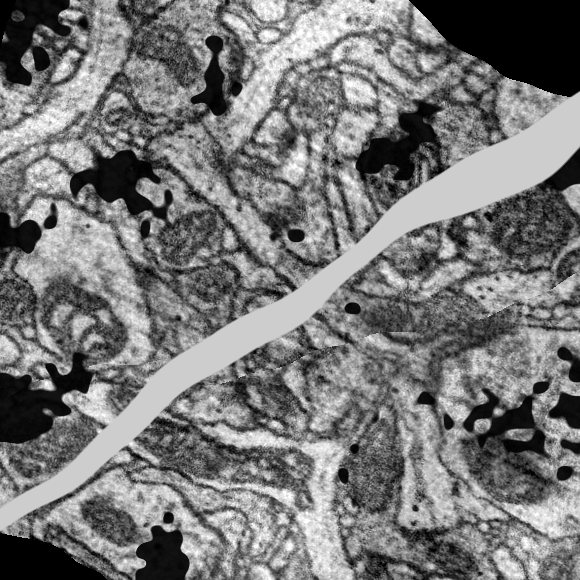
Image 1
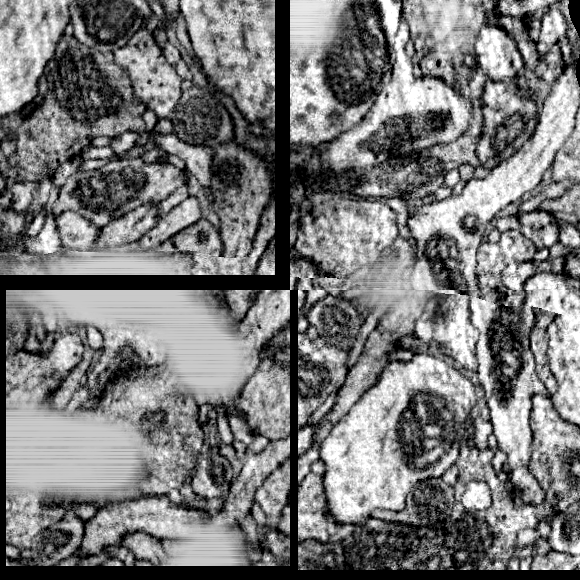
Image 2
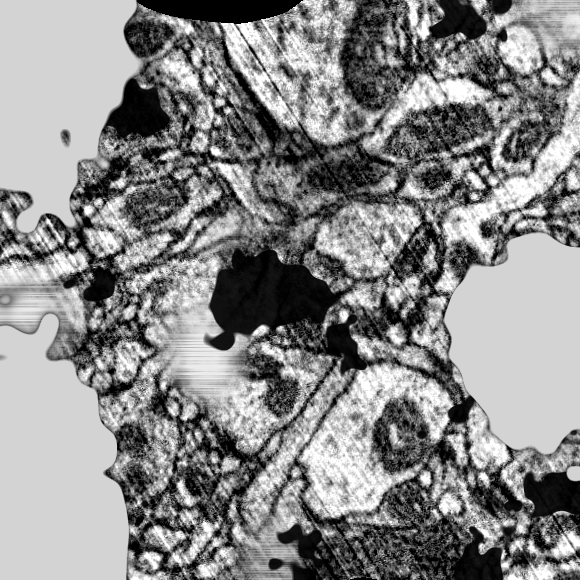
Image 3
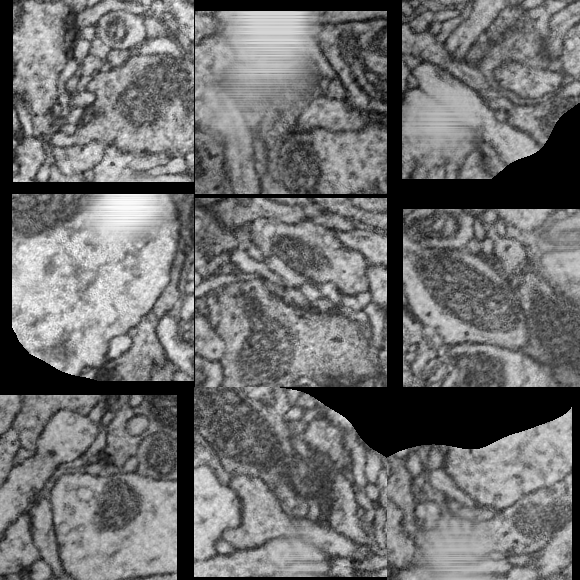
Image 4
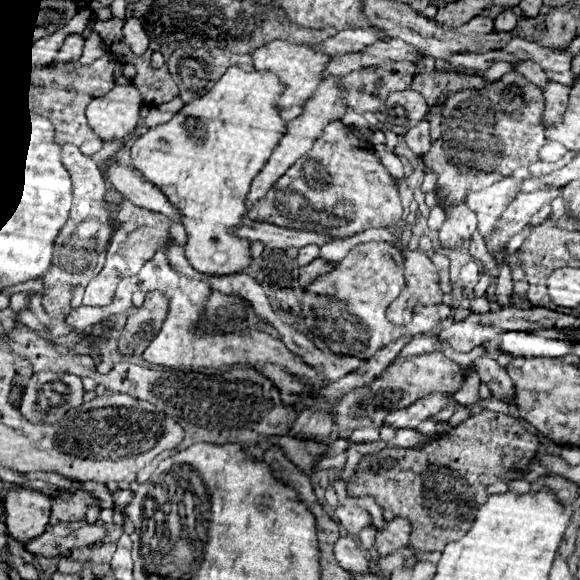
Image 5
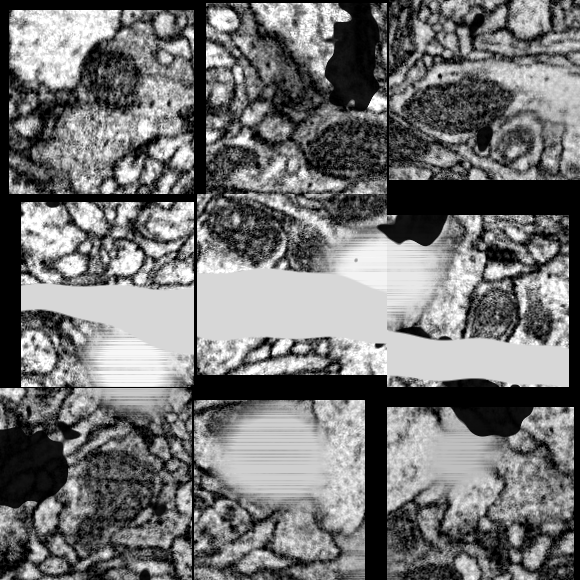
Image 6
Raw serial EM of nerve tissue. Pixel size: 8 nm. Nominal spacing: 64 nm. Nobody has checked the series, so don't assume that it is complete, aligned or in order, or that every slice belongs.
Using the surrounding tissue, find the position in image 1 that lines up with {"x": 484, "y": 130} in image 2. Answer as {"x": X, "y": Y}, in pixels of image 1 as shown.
{"x": 385, "y": 553}

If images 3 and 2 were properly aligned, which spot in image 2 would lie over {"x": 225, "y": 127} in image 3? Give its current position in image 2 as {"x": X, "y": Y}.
{"x": 190, "y": 110}

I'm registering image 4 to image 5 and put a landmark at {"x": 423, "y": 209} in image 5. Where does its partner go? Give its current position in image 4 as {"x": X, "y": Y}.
{"x": 68, "y": 114}

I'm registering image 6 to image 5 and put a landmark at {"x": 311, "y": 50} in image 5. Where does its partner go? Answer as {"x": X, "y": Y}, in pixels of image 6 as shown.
{"x": 274, "y": 559}

